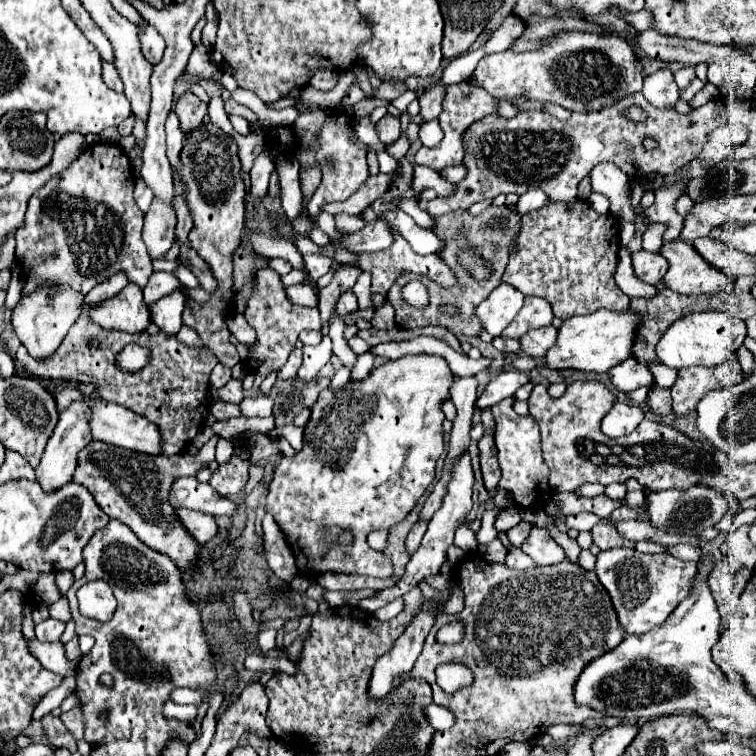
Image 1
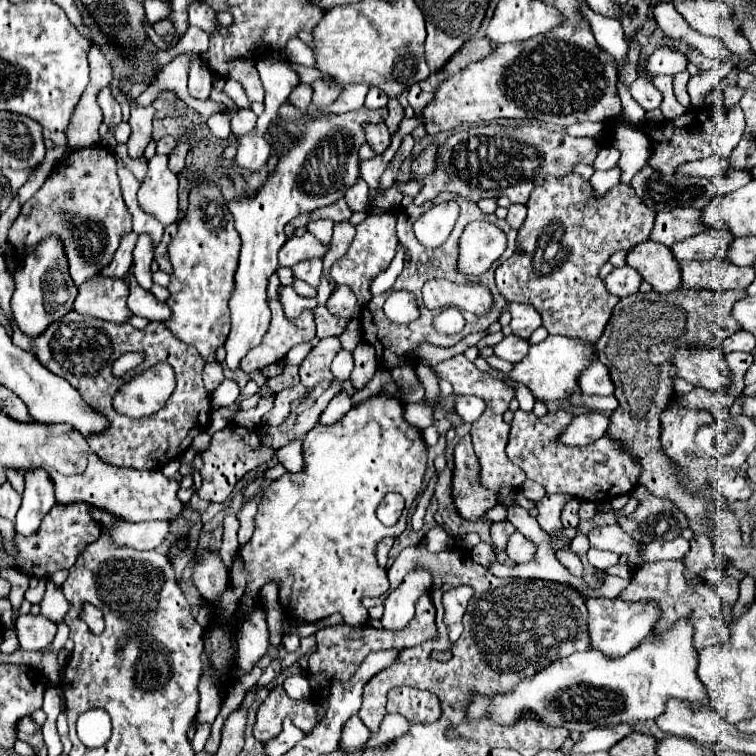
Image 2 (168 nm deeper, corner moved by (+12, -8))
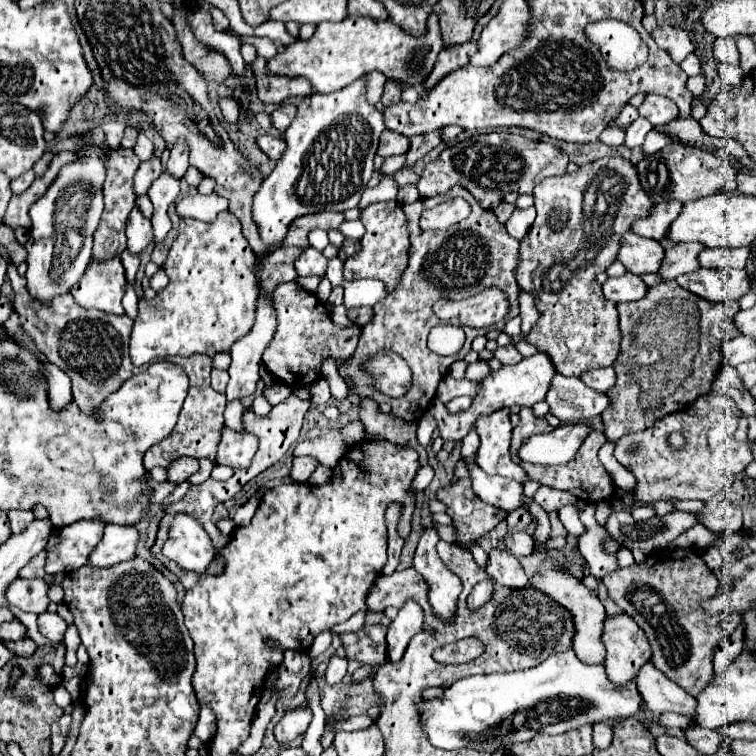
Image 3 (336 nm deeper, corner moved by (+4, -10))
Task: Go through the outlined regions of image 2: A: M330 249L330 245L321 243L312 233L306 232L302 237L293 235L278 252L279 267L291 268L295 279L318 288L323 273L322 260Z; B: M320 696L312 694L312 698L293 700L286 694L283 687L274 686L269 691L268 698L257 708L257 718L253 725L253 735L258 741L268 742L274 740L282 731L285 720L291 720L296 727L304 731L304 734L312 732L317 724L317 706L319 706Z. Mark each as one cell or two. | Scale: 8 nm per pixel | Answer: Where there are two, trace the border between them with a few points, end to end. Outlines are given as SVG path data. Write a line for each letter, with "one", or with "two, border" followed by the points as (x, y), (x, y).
A: two, border (322, 258), (315, 256), (300, 260), (291, 268)
B: one

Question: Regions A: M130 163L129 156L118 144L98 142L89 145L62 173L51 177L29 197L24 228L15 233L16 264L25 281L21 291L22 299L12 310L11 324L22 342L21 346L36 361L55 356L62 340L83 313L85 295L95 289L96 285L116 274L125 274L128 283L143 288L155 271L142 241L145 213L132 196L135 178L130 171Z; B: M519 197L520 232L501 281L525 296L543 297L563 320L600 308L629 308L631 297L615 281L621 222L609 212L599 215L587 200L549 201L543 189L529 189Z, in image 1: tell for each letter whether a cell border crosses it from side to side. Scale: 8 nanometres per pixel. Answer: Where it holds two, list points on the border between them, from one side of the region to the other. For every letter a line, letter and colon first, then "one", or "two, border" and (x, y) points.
A: two, border (84, 295), (69, 287), (40, 287), (22, 298)
B: two, border (549, 201), (541, 208), (520, 215)

